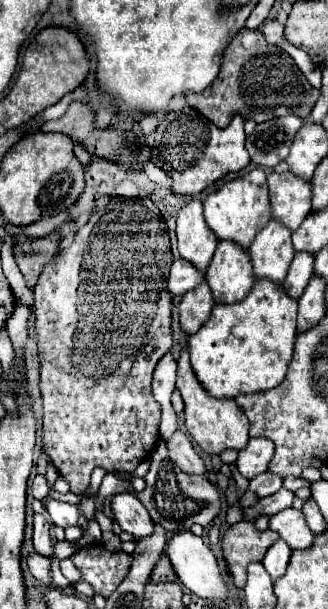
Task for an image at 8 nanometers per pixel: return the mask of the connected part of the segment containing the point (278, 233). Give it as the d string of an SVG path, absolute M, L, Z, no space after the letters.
M270 221L252 241L248 253L256 279L270 279L282 285L288 267L294 259L290 229L278 221Z

